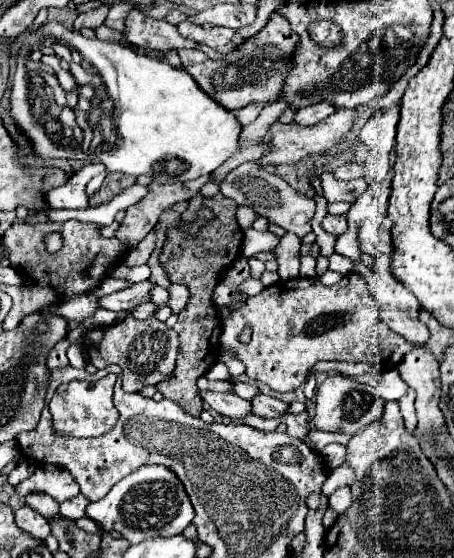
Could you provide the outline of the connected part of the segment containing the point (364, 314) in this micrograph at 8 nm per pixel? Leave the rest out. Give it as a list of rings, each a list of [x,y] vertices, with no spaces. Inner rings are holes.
[[[349,273],[345,275],[339,283],[335,283],[333,287],[325,287],[319,277],[313,279],[289,279],[289,281],[279,281],[271,287],[267,287],[265,291],[261,291],[261,295],[249,297],[247,305],[233,311],[231,317],[225,321],[223,325],[223,333],[221,333],[221,347],[225,349],[233,349],[239,359],[243,361],[243,365],[247,367],[247,377],[257,379],[267,383],[273,391],[293,391],[297,389],[305,377],[309,375],[309,369],[317,363],[317,361],[349,361],[349,363],[359,363],[365,361],[369,365],[377,365],[379,371],[389,371],[395,369],[397,363],[403,359],[403,355],[413,347],[403,335],[393,333],[381,319],[377,319],[377,311],[373,311],[373,303],[367,303],[367,283],[361,275],[357,273]],[[245,327],[251,327],[251,343],[241,343],[239,335]]]

